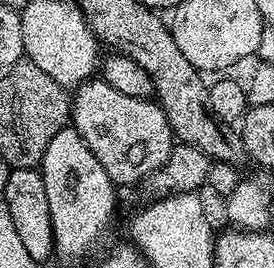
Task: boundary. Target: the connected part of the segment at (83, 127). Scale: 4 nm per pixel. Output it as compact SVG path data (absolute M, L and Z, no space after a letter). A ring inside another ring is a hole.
M90 79L72 94L71 125L117 187L144 182L169 161L175 144L171 123L156 100L123 95L103 79Z

